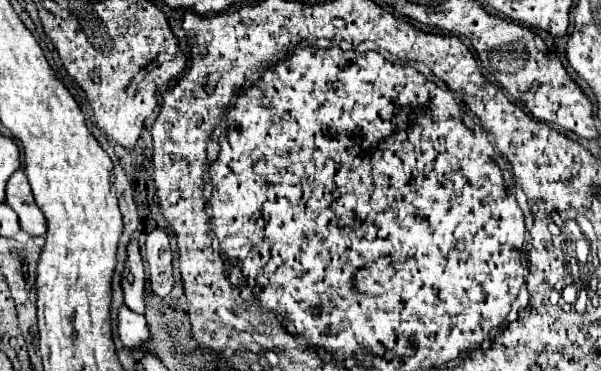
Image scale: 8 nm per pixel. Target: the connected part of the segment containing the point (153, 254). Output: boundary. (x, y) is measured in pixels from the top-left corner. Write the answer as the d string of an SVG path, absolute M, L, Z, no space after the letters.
M156 228L146 236L146 260L152 292L158 294L160 298L168 296L174 284L174 276L172 276L172 248L168 234L164 230Z

